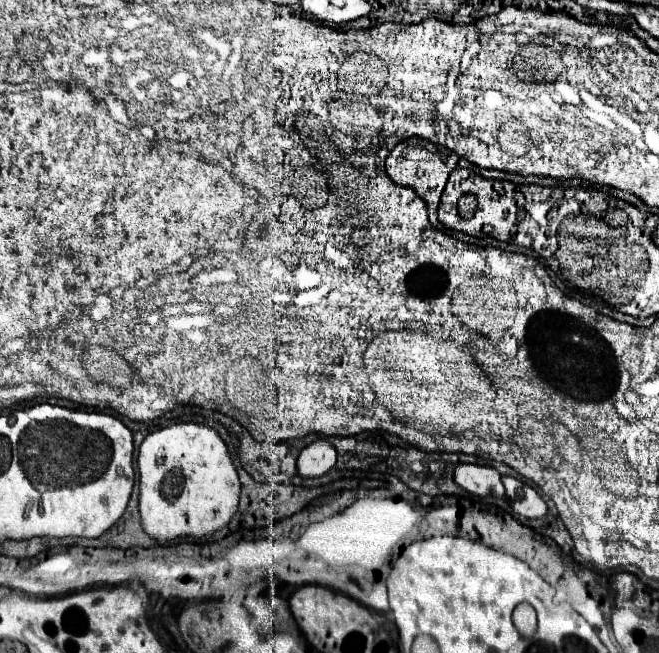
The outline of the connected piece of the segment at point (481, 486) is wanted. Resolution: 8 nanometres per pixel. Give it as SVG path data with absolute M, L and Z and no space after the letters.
M459 464L455 468L455 482L475 494L475 496L495 496L503 498L505 488L501 484L501 476L491 466L479 466L479 464Z

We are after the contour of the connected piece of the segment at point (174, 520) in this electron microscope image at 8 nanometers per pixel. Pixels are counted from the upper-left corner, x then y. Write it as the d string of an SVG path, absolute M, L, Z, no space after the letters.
M181 422L151 432L139 448L137 468L139 468L139 488L141 488L139 512L141 512L143 528L149 536L157 540L211 534L227 526L233 514L237 512L239 498L241 498L239 474L231 460L227 444L219 436L219 432L211 426L197 424L197 422Z

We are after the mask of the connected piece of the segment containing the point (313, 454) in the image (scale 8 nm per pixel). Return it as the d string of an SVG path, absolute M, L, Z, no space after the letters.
M315 440L301 450L297 458L297 472L309 478L323 476L335 466L335 462L337 462L337 450L325 440Z

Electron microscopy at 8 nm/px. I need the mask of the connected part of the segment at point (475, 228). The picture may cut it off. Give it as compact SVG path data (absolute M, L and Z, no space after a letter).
M457 168L451 172L451 178L443 190L443 198L439 204L439 220L451 228L461 230L471 236L493 236L501 242L509 242L509 220L505 216L507 212L507 190L511 188L511 182L501 180L487 180L471 170Z

